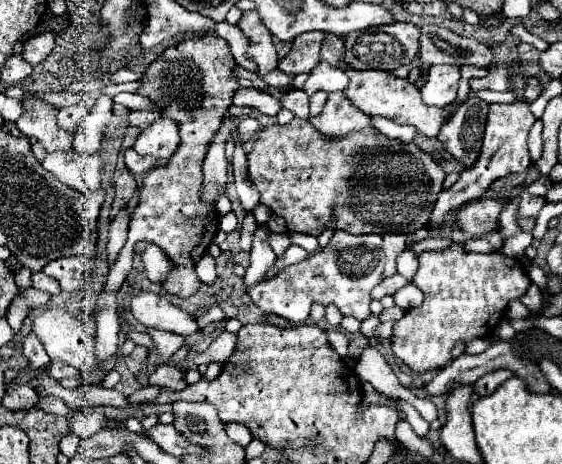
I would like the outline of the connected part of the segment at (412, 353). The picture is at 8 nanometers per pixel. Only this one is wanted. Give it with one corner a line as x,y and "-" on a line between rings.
453,244
441,252
423,252
419,256
419,270
413,278
413,284
425,294
425,302
417,308
409,308
405,316
395,322
391,348
395,356
403,360
415,374
423,374
449,364
451,350
455,348
455,344
467,346
471,340
487,336
487,332
499,324
505,306
527,292
529,278
521,262
515,262
515,258
511,256
505,256
501,252
489,252
489,254
465,252
461,244

